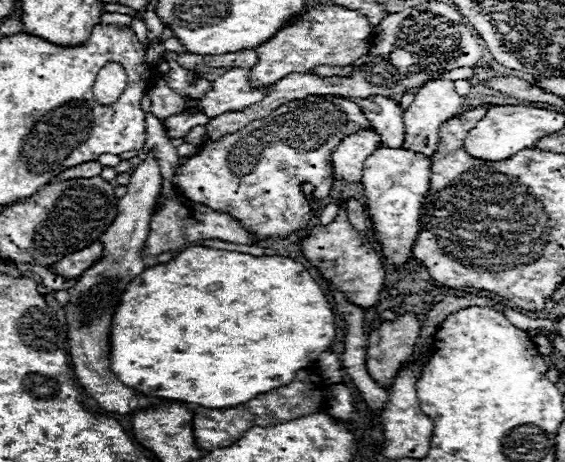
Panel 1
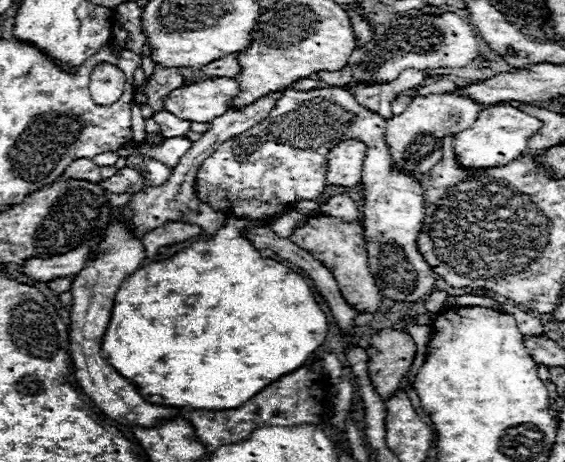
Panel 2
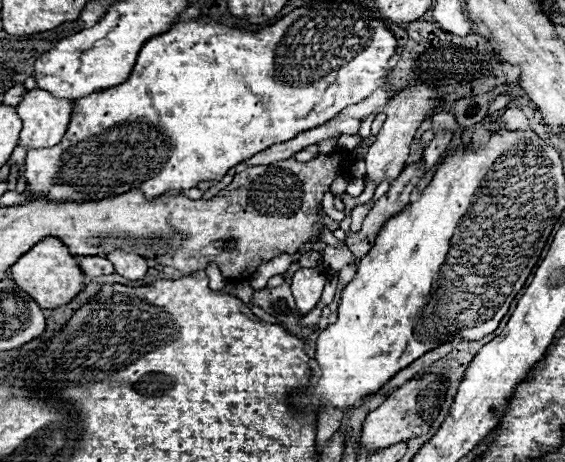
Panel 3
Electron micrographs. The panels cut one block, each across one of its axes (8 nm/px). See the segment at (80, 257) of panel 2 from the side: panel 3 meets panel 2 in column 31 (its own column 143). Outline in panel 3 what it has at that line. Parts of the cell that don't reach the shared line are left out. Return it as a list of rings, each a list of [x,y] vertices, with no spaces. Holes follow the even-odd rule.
[[[114,250],[106,256],[112,264],[114,264],[114,270],[128,278],[128,280],[140,280],[146,276],[146,270],[148,270],[148,264],[142,256],[138,254],[132,254],[132,252],[124,252],[124,250]]]

